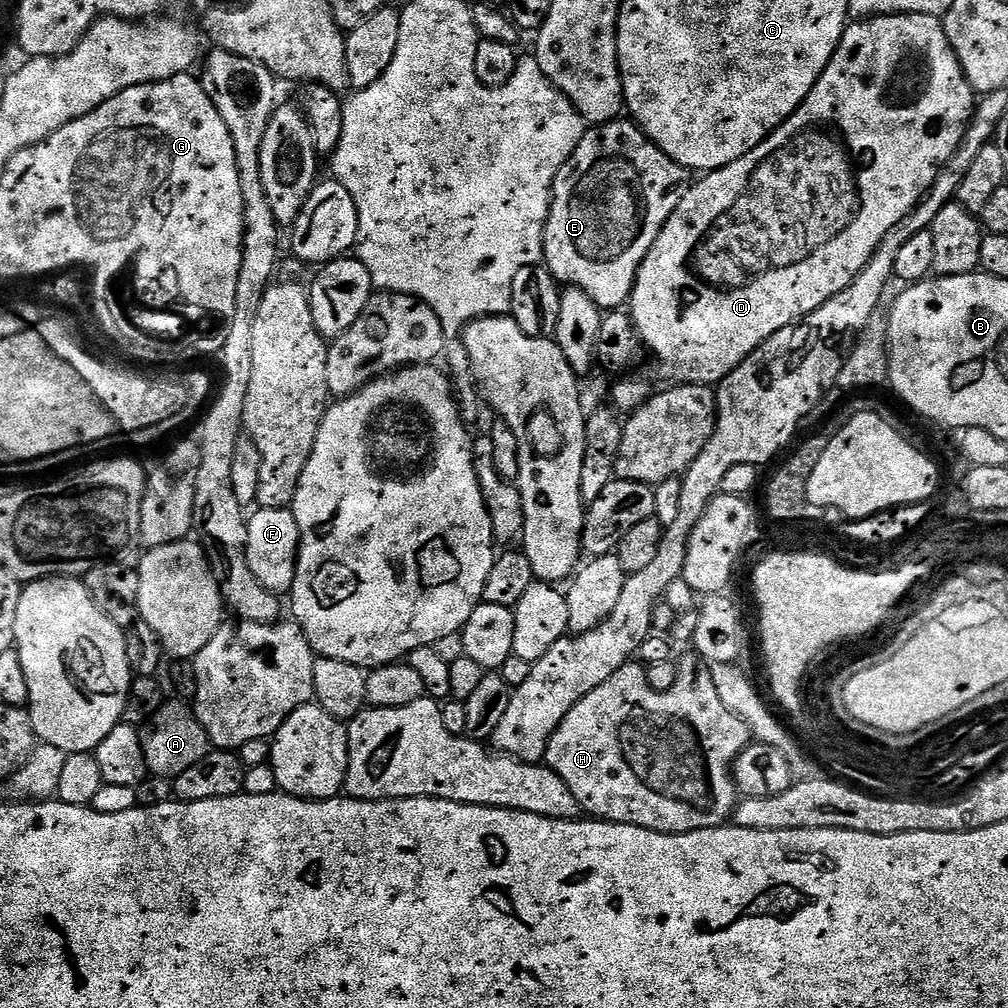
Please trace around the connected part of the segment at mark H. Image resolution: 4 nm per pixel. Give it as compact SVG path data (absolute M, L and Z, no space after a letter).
M689 654L678 660L678 679L676 685L668 692L659 692L650 686L643 663L629 662L621 666L615 674L606 678L606 682L602 682L602 686L598 686L598 690L590 690L590 694L586 694L586 698L582 698L582 702L575 704L570 710L570 714L566 714L566 718L562 718L558 730L554 730L554 734L550 738L544 760L547 767L556 772L558 778L562 778L562 782L566 782L566 786L570 786L570 794L574 794L581 809L589 817L614 824L633 824L655 832L697 832L707 828L718 828L731 821L732 811L736 809L738 803L738 789L736 780L732 777L732 765L749 743L748 723L733 714L724 705L722 698L718 698L718 690L712 681L711 667L695 655Z

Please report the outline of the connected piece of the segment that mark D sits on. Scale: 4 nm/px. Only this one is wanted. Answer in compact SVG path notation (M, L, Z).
M904 12L900 16L874 16L871 18L860 18L855 22L849 23L838 42L838 50L834 50L834 58L830 58L830 62L826 66L824 73L818 78L814 90L810 90L810 94L802 102L802 106L798 106L798 110L794 110L794 114L789 120L785 124L779 124L754 150L750 150L750 154L738 158L738 162L734 162L725 168L720 168L716 172L701 175L697 179L700 181L697 184L695 181L685 191L684 197L680 199L678 206L674 210L674 214L670 214L670 218L666 222L666 226L658 234L654 246L650 246L646 258L640 263L640 269L636 275L636 281L632 287L632 295L630 297L632 325L636 327L636 333L638 333L640 339L644 341L645 349L651 355L652 352L656 355L657 362L673 376L673 381L676 384L707 384L709 386L716 386L719 385L721 380L726 379L756 347L762 342L769 340L778 330L795 324L797 320L803 320L804 317L810 315L814 310L818 310L826 302L830 302L830 298L834 298L834 294L842 294L842 290L846 290L846 286L850 286L854 282L854 278L858 278L858 274L862 274L866 262L870 262L870 258L878 250L882 238L886 238L886 234L890 234L890 230L894 230L894 226L898 226L898 222L902 222L902 218L906 218L906 214L910 214L916 209L920 199L928 195L928 191L934 186L938 174L944 169L944 164L950 162L950 158L958 150L965 134L968 133L968 125L972 122L972 113L977 103L977 93L973 92L970 82L964 76L962 66L946 38L946 30L944 29L941 17Z

